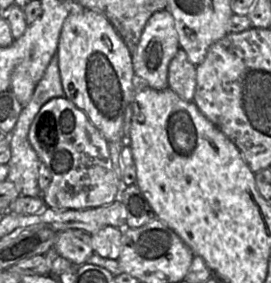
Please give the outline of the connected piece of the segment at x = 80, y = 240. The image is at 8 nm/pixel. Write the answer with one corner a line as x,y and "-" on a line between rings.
80,229
59,231
53,248
73,265
80,266
93,253
91,234

